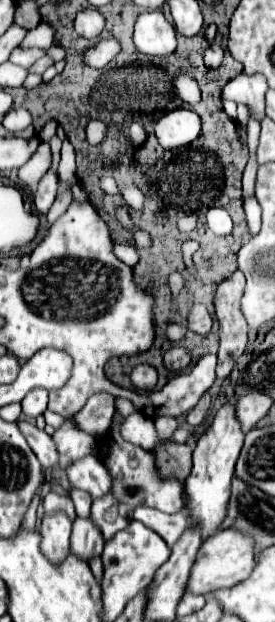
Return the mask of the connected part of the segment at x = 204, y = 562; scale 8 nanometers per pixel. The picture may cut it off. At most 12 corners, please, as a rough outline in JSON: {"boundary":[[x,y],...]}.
{"boundary":[[239,529],[201,545],[187,589],[207,595],[249,577],[259,551]]}

